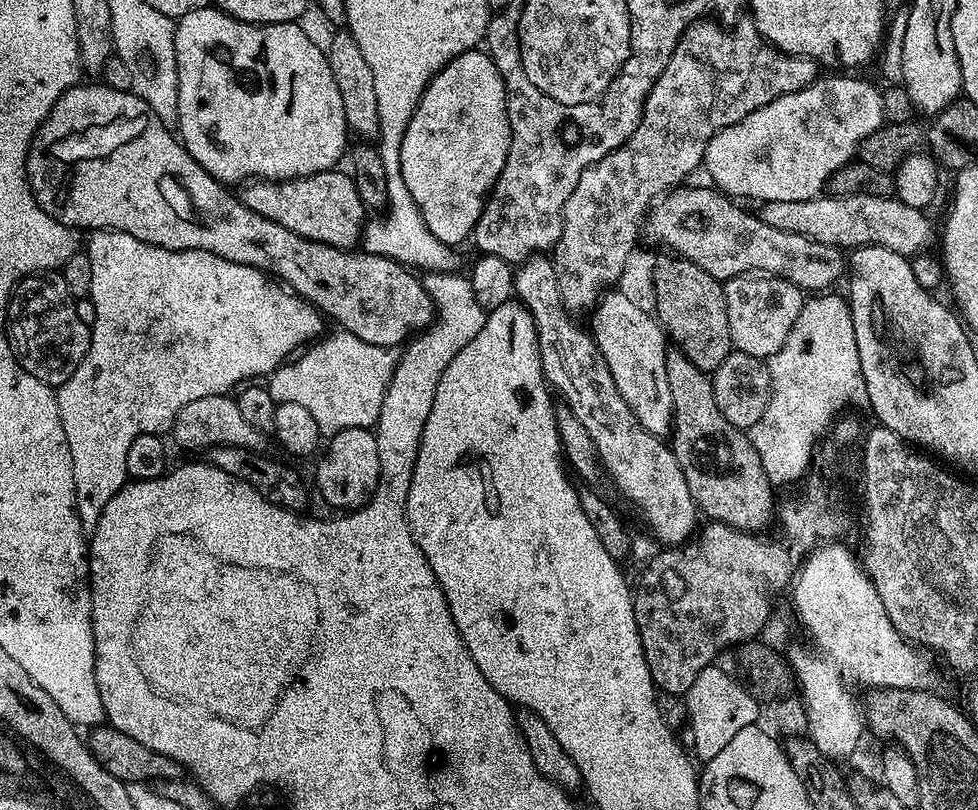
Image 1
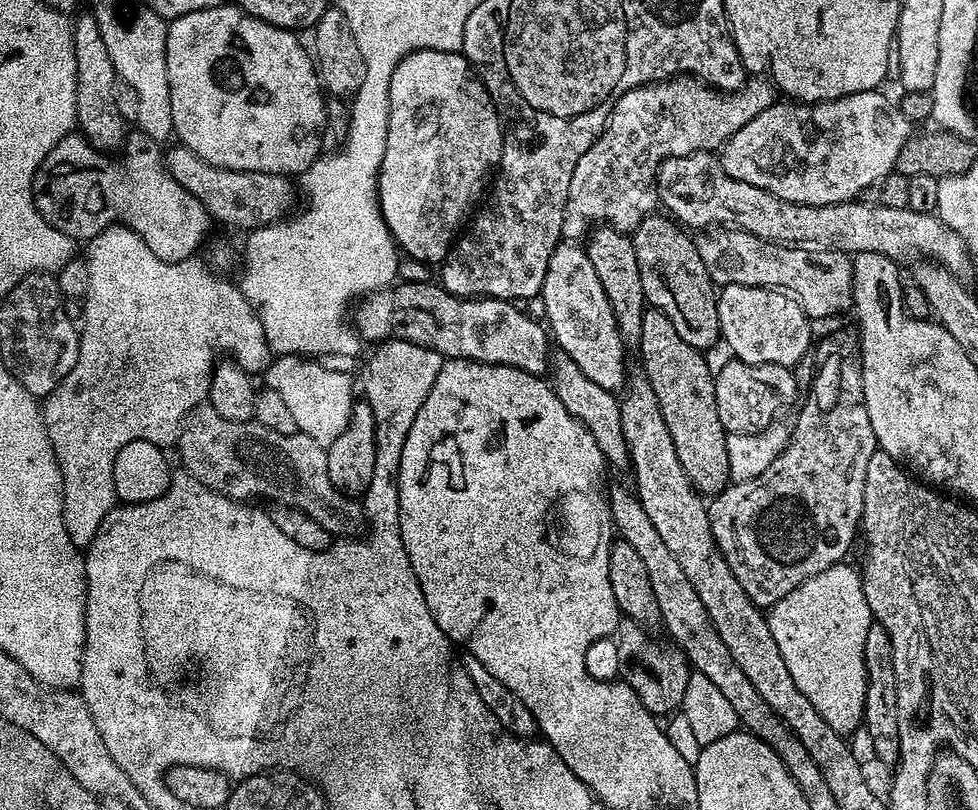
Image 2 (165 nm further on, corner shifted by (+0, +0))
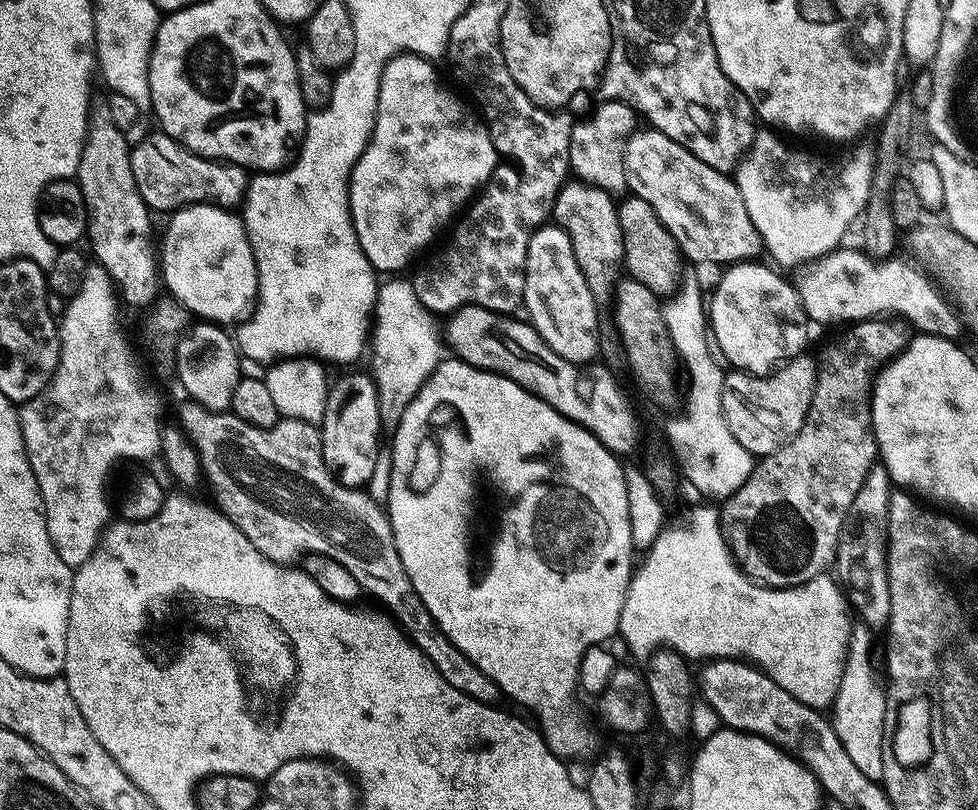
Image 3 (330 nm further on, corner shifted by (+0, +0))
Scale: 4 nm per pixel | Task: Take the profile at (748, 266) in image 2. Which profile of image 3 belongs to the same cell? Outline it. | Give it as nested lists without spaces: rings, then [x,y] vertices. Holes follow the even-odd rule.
[[[841,246],[835,252],[820,257],[807,269],[804,281],[799,281],[798,291],[800,300],[804,303],[804,313],[809,321],[816,324],[840,324],[848,326],[858,320],[871,320],[887,314],[907,322],[917,333],[930,336],[959,337],[962,320],[957,309],[946,299],[945,293],[940,292],[928,281],[929,273],[923,267],[915,268],[908,260],[892,260],[893,258],[873,258],[863,250]]]

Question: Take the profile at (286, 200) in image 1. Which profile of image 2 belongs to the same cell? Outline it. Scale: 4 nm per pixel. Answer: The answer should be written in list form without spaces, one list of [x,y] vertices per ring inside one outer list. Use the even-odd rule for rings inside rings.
[[[175,147],[164,152],[164,165],[168,168],[170,175],[183,188],[188,190],[194,198],[198,198],[198,202],[202,202],[202,206],[206,206],[206,210],[211,214],[213,221],[220,222],[220,220],[225,220],[226,223],[233,224],[236,228],[251,230],[253,228],[261,228],[263,224],[277,223],[285,219],[293,211],[292,188],[294,192],[294,184],[289,177],[275,176],[265,172],[239,172],[229,168],[219,168],[202,158],[198,158],[198,154],[194,154],[186,147]]]

